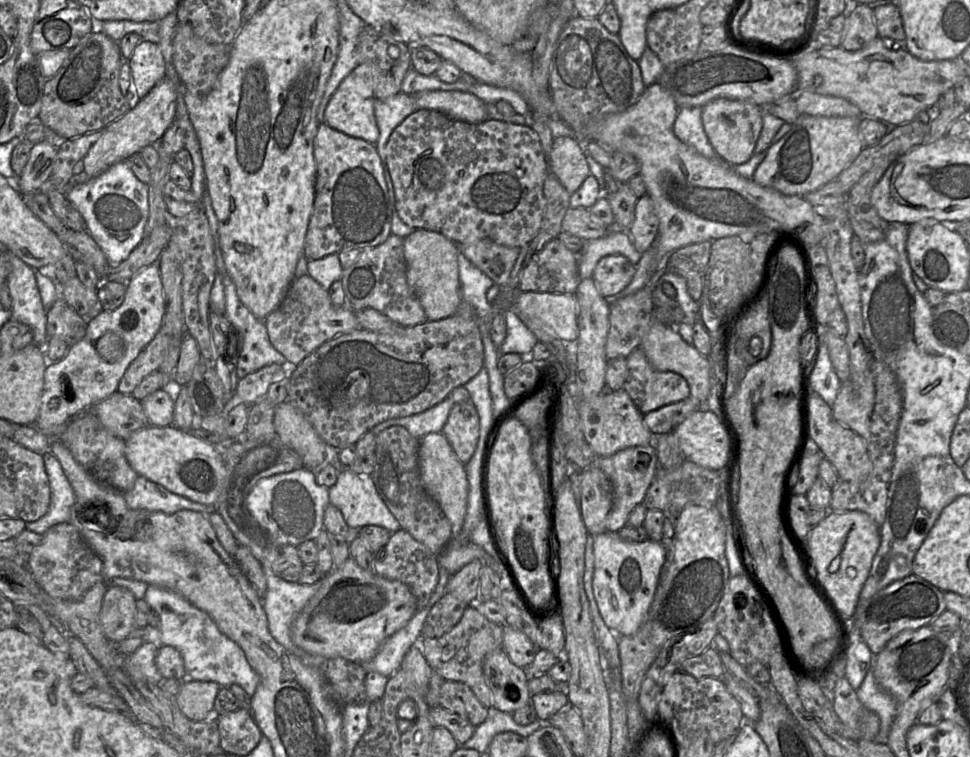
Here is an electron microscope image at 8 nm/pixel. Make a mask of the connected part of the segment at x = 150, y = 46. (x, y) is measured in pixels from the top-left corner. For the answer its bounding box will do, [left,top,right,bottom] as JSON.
[128,40,166,99]

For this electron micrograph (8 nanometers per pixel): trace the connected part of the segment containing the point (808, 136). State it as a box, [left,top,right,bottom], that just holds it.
[752,115,865,196]

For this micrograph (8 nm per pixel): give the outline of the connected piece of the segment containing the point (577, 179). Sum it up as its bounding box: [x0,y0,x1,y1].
[548,137,590,194]

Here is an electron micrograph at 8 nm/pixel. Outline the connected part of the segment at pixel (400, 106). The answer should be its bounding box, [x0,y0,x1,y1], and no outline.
[375,91,415,165]

